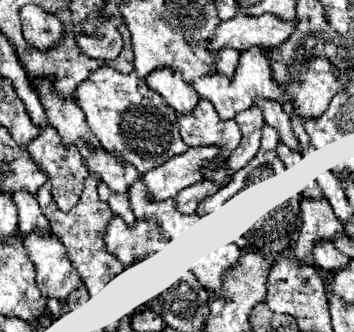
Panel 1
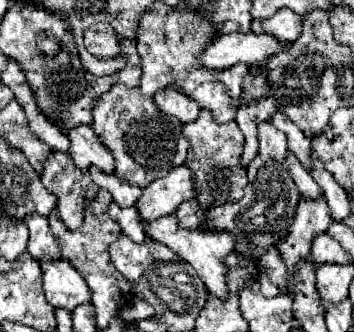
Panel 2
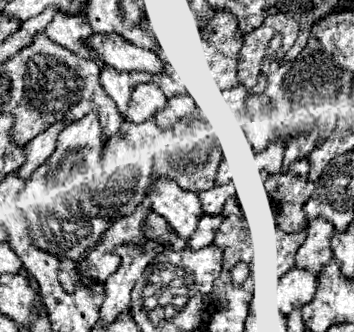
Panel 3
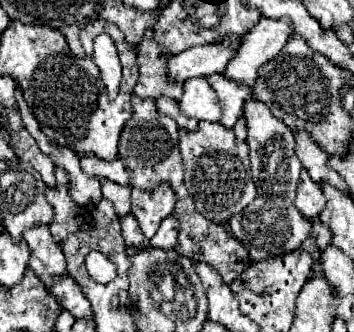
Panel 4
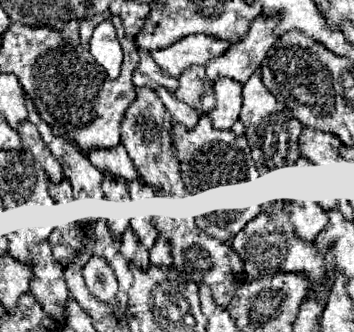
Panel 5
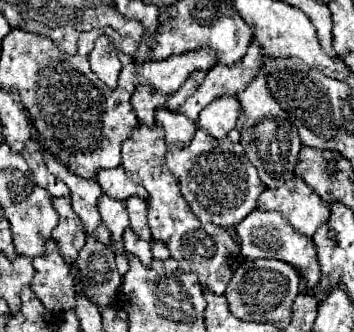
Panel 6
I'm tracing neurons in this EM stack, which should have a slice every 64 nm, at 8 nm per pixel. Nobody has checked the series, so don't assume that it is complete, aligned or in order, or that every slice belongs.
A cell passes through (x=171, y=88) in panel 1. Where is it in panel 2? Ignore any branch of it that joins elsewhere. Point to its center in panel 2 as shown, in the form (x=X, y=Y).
(x=172, y=101)

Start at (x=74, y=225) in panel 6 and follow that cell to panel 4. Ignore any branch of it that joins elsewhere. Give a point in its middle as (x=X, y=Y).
(x=69, y=219)

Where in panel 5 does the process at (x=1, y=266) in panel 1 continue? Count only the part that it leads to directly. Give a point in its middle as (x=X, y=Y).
(x=28, y=328)

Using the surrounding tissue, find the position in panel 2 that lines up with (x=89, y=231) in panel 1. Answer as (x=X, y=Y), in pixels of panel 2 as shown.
(x=97, y=244)

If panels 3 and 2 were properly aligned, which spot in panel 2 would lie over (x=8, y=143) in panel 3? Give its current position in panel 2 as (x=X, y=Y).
(x=337, y=142)

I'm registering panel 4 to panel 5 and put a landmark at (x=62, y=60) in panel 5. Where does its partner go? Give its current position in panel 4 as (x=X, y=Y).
(x=62, y=69)

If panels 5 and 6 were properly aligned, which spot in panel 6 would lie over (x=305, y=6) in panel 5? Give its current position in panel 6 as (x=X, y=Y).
(x=305, y=23)

